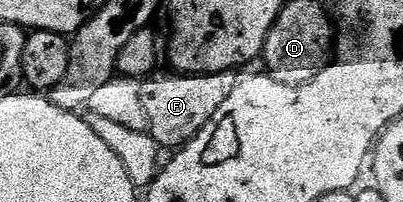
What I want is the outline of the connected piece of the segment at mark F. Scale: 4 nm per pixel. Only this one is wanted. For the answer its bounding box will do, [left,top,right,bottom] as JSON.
[140,71,240,151]

